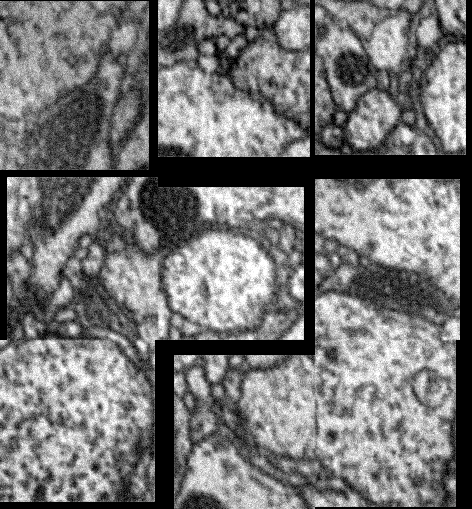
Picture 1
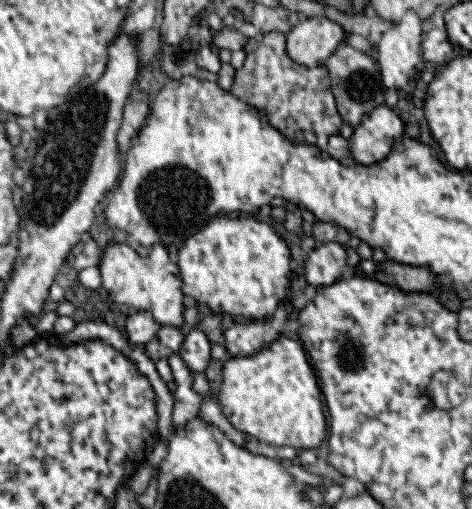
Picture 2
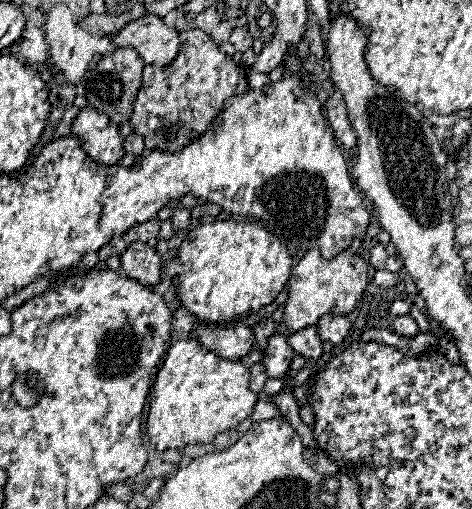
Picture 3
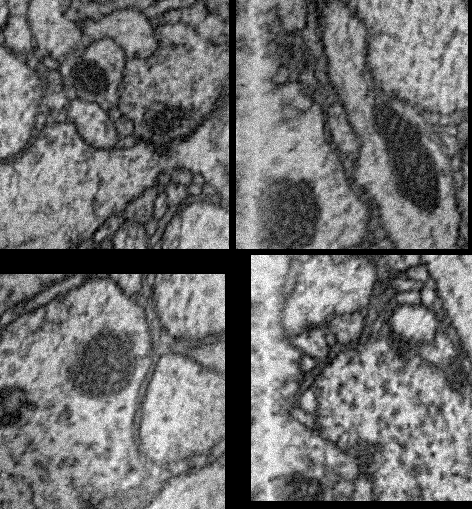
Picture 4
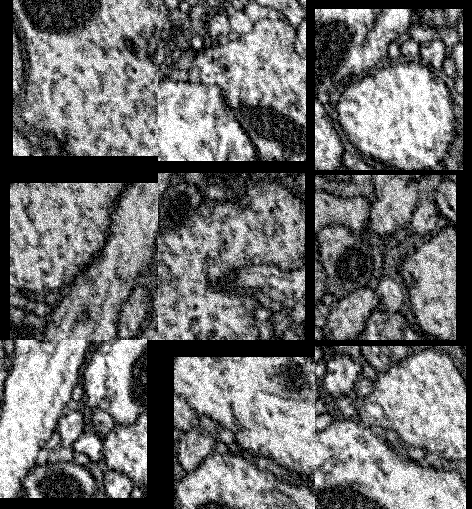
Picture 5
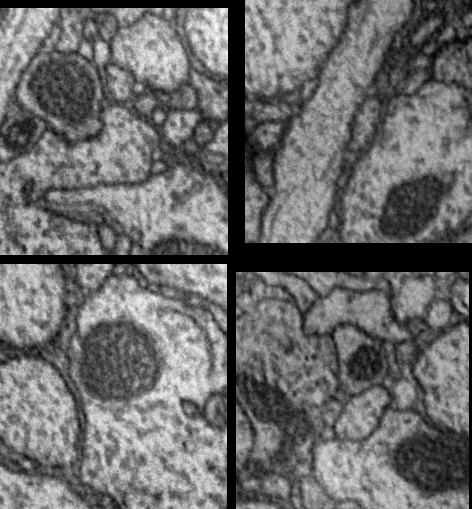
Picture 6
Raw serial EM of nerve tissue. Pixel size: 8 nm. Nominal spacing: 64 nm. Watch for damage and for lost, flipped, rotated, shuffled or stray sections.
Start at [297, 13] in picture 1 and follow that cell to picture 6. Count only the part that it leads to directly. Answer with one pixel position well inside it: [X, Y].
[372, 311]

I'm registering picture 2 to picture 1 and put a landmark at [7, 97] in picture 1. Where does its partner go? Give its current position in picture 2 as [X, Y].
[16, 96]

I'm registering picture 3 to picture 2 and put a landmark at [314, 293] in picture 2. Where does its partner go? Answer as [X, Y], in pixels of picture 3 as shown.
[157, 293]

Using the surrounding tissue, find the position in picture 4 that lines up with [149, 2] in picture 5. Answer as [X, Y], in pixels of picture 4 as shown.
[8, 369]

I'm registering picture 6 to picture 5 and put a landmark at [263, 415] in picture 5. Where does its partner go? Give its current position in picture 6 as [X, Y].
[402, 501]

